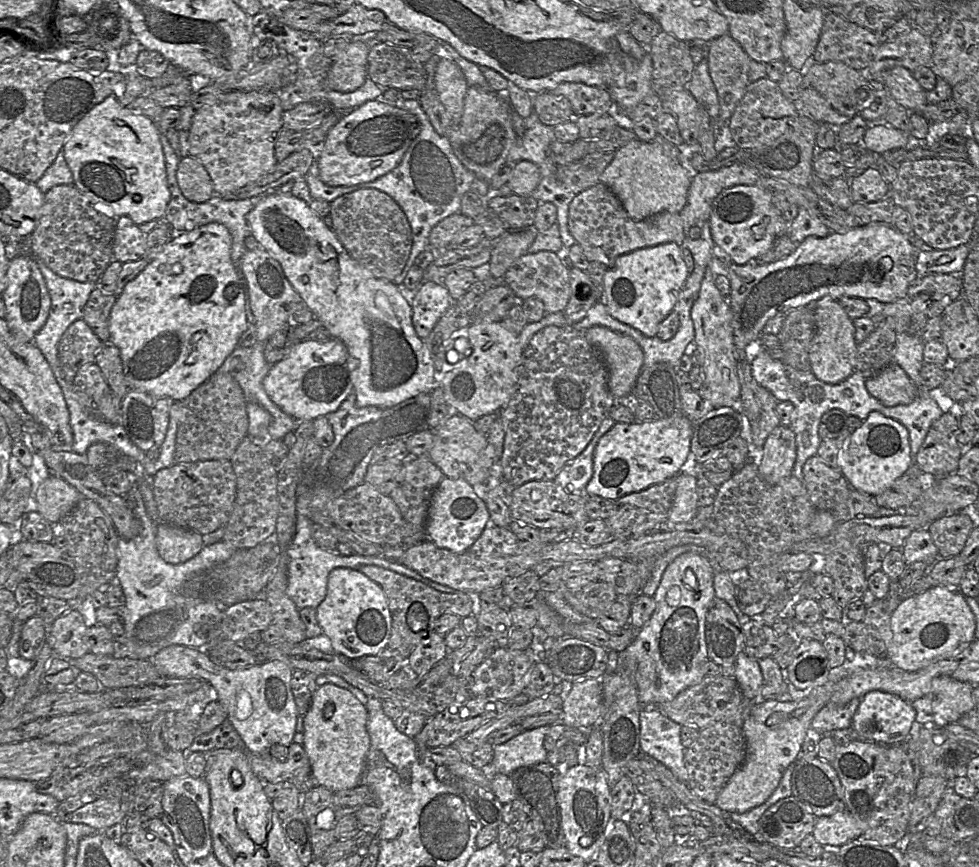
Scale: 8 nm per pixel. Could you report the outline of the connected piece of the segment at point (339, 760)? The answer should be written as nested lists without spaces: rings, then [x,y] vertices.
[[[326,683],[318,687],[304,716],[304,742],[311,764],[311,775],[319,786],[332,792],[352,789],[361,784],[370,737],[367,732],[368,712],[351,691]]]

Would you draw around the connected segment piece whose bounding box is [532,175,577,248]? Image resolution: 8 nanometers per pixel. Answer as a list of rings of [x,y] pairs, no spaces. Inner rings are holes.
[[[542,175],[537,188],[532,194],[540,203],[551,202],[555,205],[562,243],[568,248],[576,243],[568,227],[569,205],[576,195],[574,192],[565,188],[559,181],[553,183],[551,177],[548,178]]]

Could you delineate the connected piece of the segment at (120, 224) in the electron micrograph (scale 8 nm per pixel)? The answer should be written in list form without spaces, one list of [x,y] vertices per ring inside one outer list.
[[[117,217],[112,243],[113,259],[126,263],[143,258],[147,234],[143,233],[129,217]]]

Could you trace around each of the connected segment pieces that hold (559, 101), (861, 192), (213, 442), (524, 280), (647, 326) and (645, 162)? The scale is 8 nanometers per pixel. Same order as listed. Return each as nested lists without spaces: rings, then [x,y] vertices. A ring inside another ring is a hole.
[[[541,92],[533,97],[533,112],[546,126],[554,127],[574,119],[569,101],[564,97],[557,97],[551,92]]]
[[[875,167],[867,168],[850,180],[851,199],[854,203],[877,202],[889,196],[890,185]]]
[[[215,373],[206,382],[195,389],[187,398],[181,401],[174,401],[180,403],[180,420],[177,431],[176,448],[174,454],[175,464],[185,464],[201,461],[216,461],[216,460],[229,460],[232,458],[239,444],[248,436],[249,420],[246,410],[246,400],[244,393],[237,383],[237,381],[229,373]]]
[[[552,251],[527,253],[521,256],[507,270],[503,282],[513,290],[520,300],[531,297],[540,299],[544,304],[546,313],[564,312],[570,298],[569,269]]]
[[[667,242],[637,249],[619,256],[614,266],[607,269],[604,275],[603,303],[615,319],[639,330],[647,337],[654,337],[657,335],[661,322],[674,311],[680,291],[688,276],[689,272],[682,258],[681,246],[677,243]]]
[[[635,139],[616,151],[599,181],[619,198],[632,219],[640,221],[664,211],[680,213],[687,202],[693,174],[685,163],[669,157],[659,144]]]

